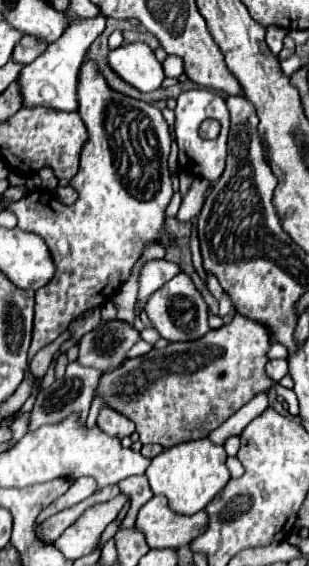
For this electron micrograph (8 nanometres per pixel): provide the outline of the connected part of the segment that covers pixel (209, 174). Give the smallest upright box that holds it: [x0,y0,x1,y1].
[174,90,230,182]

